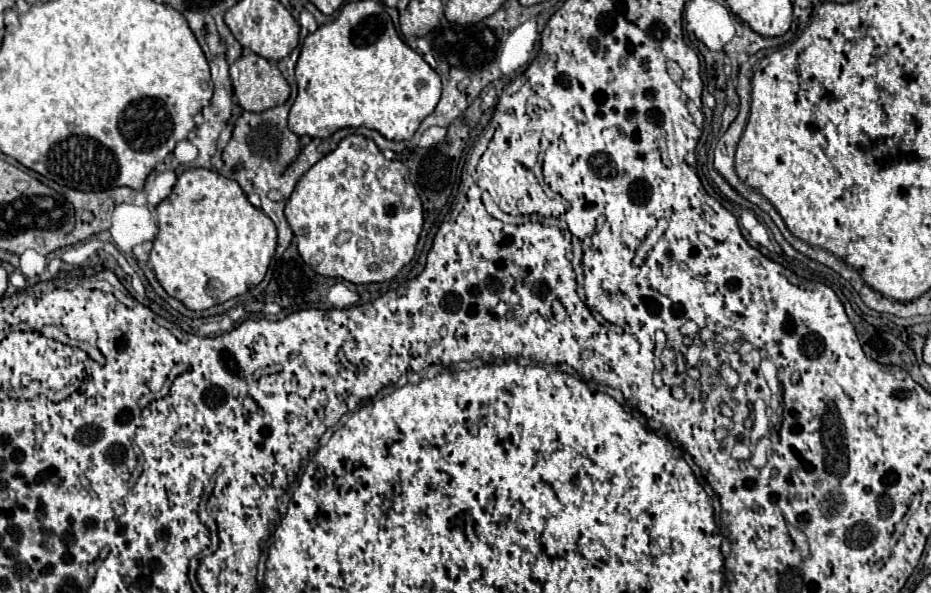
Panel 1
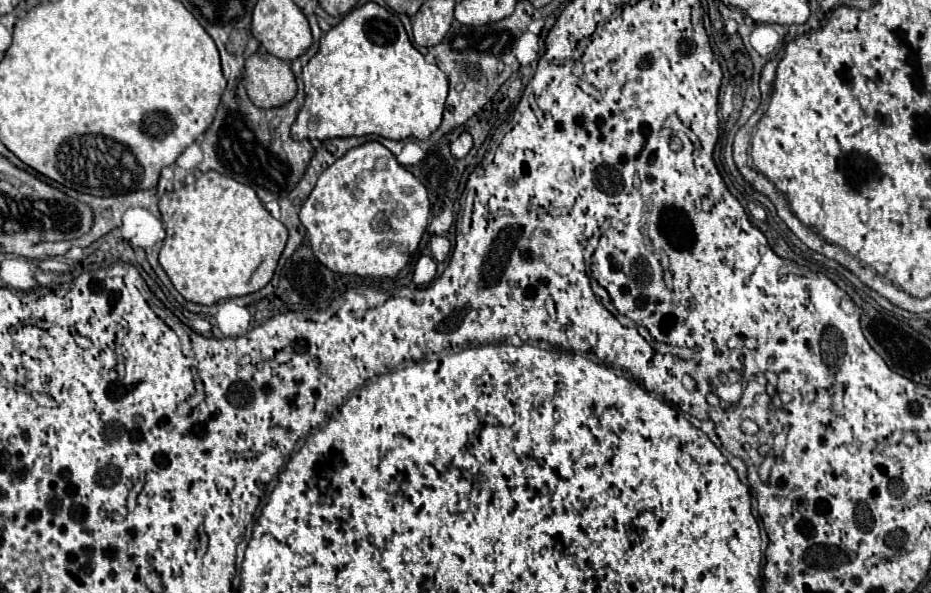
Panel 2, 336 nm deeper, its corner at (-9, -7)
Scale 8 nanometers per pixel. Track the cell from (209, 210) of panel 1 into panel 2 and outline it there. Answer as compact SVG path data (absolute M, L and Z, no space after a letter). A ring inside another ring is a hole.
M207 171L193 185L165 193L159 201L159 211L167 229L167 237L159 253L159 263L175 289L187 301L213 305L227 297L243 297L255 293L271 281L287 243L287 229L265 209L249 185L241 185L233 177L225 177L217 171Z

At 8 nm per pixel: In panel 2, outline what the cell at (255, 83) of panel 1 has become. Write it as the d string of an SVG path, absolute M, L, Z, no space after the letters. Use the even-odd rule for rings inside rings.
M263 47L245 61L245 89L257 107L281 107L297 93L291 65Z

